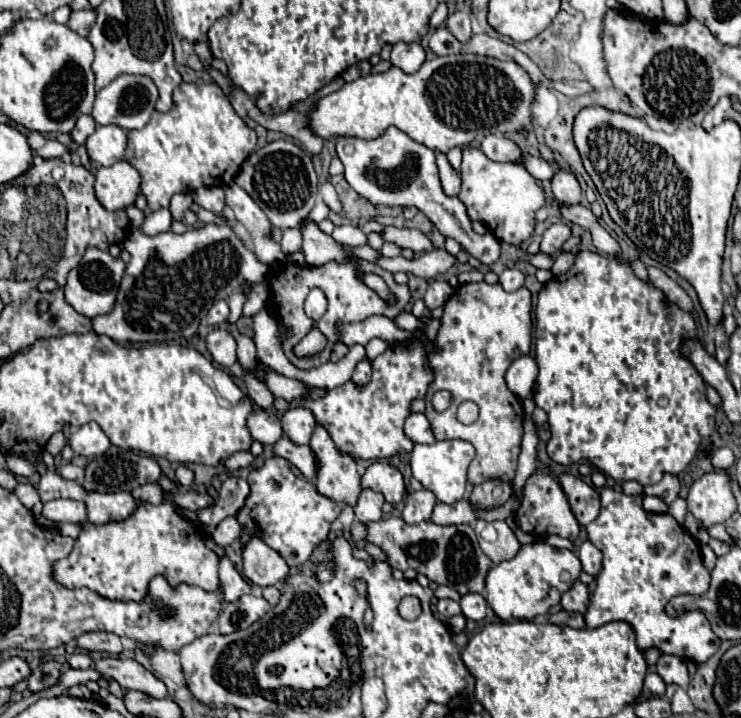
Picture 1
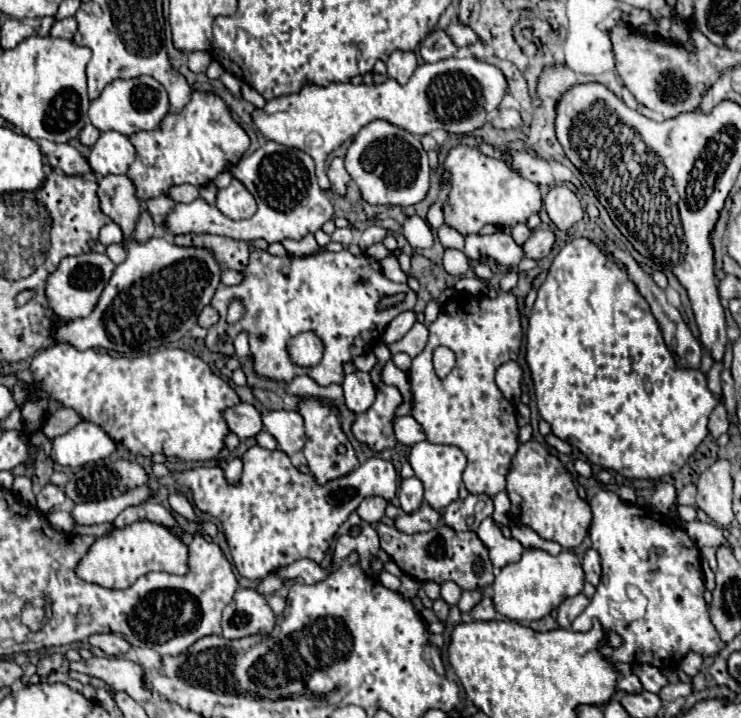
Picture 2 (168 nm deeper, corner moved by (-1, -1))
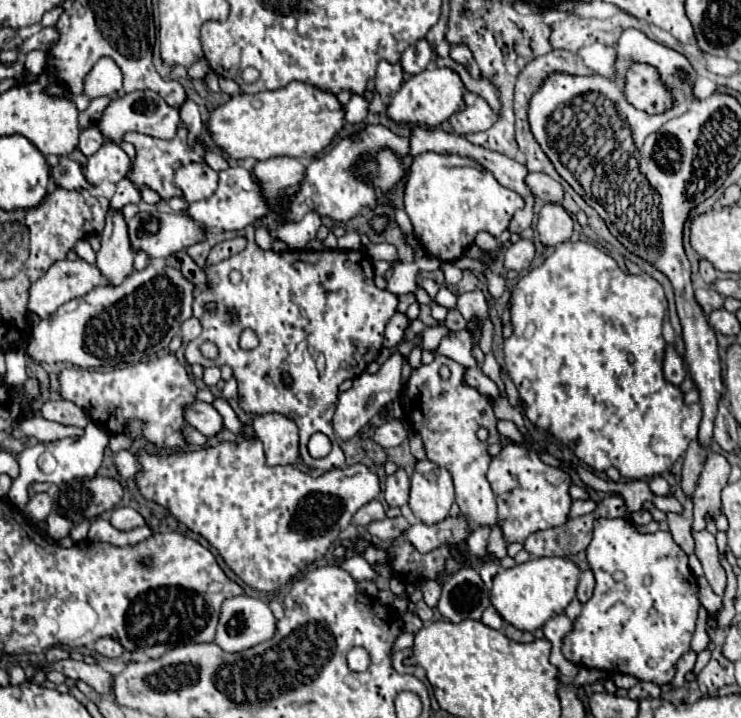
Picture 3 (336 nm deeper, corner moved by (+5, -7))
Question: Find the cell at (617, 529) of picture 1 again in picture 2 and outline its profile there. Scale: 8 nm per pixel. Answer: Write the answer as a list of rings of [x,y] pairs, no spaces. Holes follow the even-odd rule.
[[[600,490],[592,500],[592,524],[590,524],[590,540],[592,548],[600,554],[602,560],[602,578],[596,586],[596,594],[590,598],[590,604],[584,612],[572,622],[572,630],[588,632],[598,620],[602,624],[604,634],[616,632],[622,638],[620,646],[610,646],[606,638],[598,644],[598,652],[608,662],[626,662],[630,666],[636,664],[652,664],[656,668],[666,668],[670,664],[680,662],[688,652],[698,652],[700,656],[718,654],[724,646],[720,636],[710,622],[708,608],[704,604],[704,576],[700,566],[700,550],[688,538],[688,534],[678,528],[666,516],[654,514],[648,508],[626,504],[614,492]],[[640,592],[648,598],[646,614],[640,618]]]

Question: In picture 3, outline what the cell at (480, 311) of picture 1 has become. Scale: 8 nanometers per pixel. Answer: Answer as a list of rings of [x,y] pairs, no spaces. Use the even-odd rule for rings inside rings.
[[[434,352],[434,360],[430,364],[422,364],[412,370],[408,382],[404,384],[400,402],[412,430],[422,436],[428,460],[444,466],[452,474],[456,504],[460,506],[460,512],[468,516],[470,526],[496,526],[496,496],[486,480],[486,472],[492,460],[492,456],[488,454],[488,446],[500,440],[500,434],[496,430],[498,418],[494,414],[492,400],[478,392],[474,386],[468,386],[464,382],[464,374],[466,366]],[[442,366],[450,368],[450,378],[446,380],[440,376]],[[478,428],[488,428],[490,438],[486,442],[480,442],[476,438]]]

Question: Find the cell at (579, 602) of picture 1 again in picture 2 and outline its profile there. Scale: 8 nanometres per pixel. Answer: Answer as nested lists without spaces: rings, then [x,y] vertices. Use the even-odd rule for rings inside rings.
[[[578,594],[574,598],[566,598],[560,608],[558,608],[558,616],[556,616],[556,622],[560,628],[570,628],[572,620],[584,610],[584,606],[588,606],[588,598],[584,594]]]

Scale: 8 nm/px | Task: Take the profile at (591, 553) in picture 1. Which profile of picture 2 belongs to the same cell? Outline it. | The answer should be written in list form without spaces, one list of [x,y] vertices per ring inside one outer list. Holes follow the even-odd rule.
[[[594,548],[586,550],[584,560],[582,560],[582,568],[584,568],[586,580],[596,586],[600,582],[600,556],[598,556],[598,552]]]

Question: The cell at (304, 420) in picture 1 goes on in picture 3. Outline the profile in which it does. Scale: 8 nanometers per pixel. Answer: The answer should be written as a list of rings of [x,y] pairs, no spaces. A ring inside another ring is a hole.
[[[262,414],[250,420],[250,428],[264,444],[266,462],[270,466],[286,466],[298,460],[298,428],[280,414]]]

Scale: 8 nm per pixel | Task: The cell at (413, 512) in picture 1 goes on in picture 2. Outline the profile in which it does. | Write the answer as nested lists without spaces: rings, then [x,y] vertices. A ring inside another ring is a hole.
[[[412,476],[412,478],[402,478],[400,488],[398,488],[398,500],[400,500],[400,508],[410,514],[412,510],[418,510],[424,502],[424,490],[422,490],[422,482]]]

